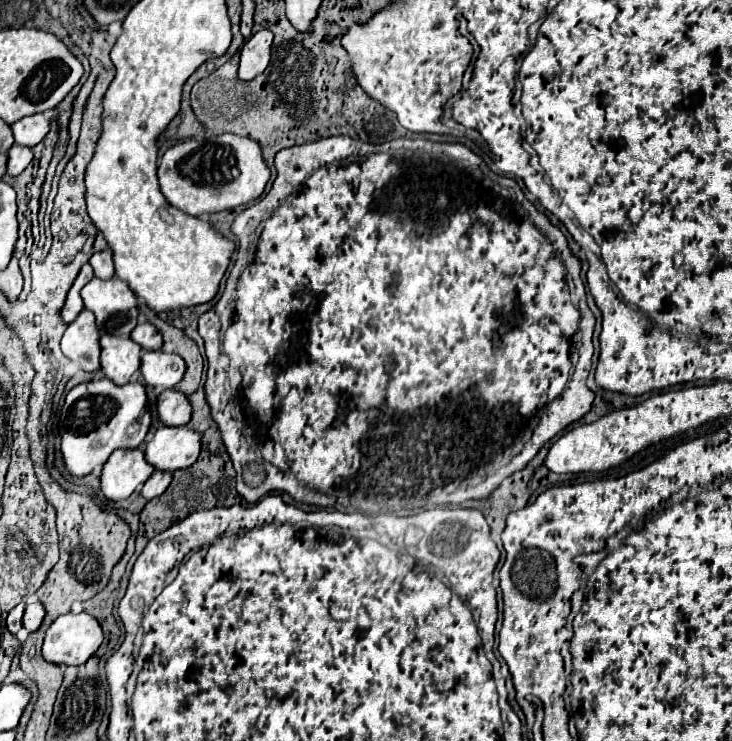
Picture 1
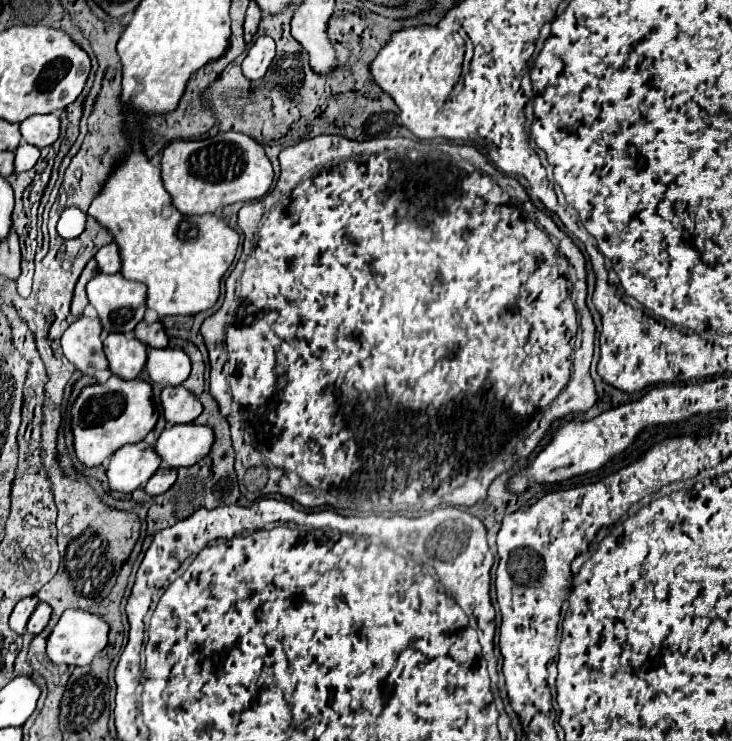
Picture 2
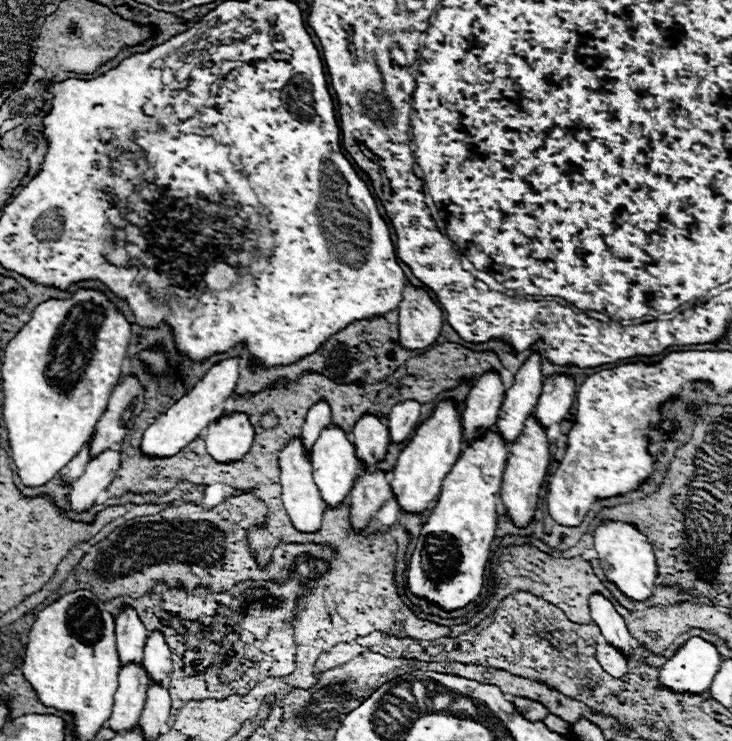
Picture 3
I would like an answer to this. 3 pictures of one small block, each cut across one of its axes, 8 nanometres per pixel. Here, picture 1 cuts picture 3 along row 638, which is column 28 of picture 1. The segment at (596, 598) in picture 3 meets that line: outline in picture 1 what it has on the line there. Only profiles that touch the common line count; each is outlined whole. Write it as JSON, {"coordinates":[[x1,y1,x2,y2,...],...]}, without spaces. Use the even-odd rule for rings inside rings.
{"coordinates":[[34,602,34,604,28,604,26,606,26,612,24,612,24,628,30,630,30,632,36,632,44,620,44,606,40,602]]}

